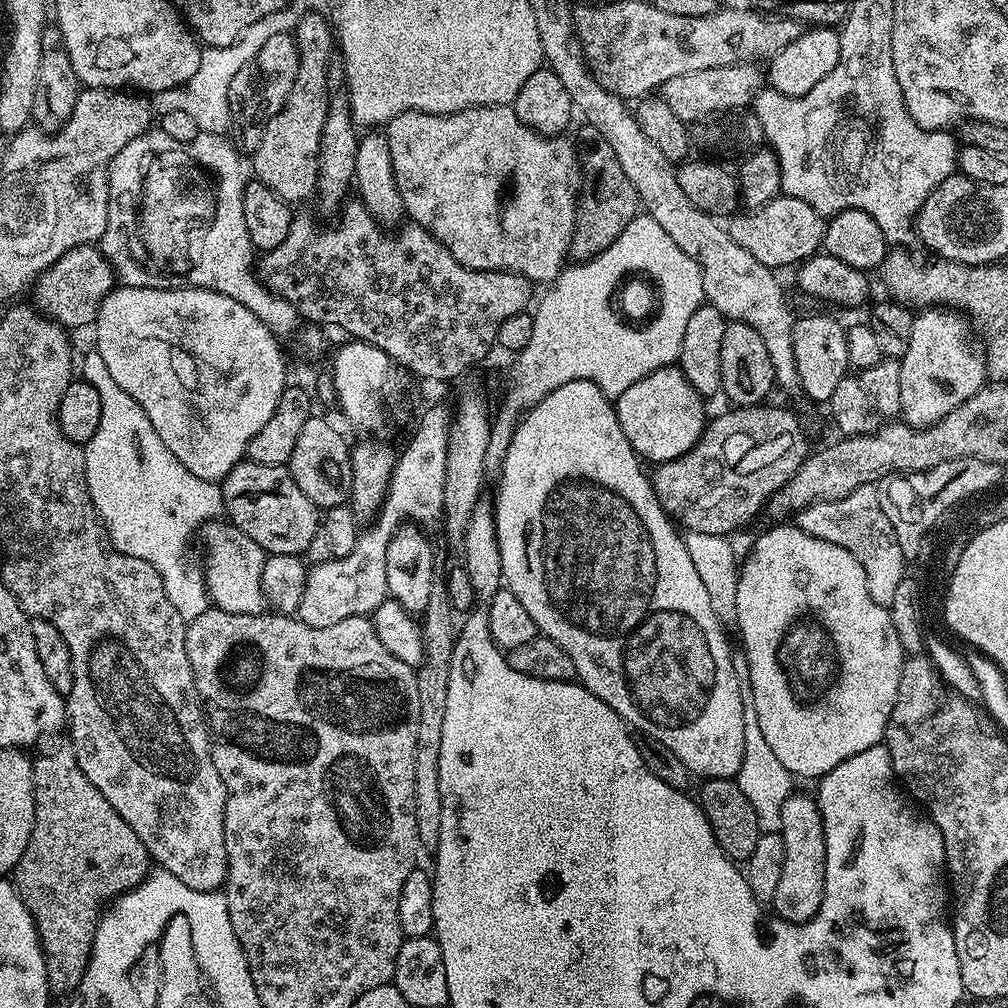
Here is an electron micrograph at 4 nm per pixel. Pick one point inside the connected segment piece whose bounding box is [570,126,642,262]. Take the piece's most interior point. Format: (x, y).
(614, 203)

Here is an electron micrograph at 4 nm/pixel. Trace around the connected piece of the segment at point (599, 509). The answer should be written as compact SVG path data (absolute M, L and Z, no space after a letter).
M566 382L566 386L558 386L558 390L546 394L542 402L527 409L512 431L512 441L498 473L500 485L496 488L496 500L494 499L502 580L512 591L514 598L522 602L522 606L530 613L530 618L534 618L537 633L549 636L551 640L558 642L558 646L562 646L562 650L566 650L566 654L570 654L579 683L602 698L602 702L606 702L606 706L610 706L610 710L618 713L624 723L637 733L652 733L666 747L674 750L674 754L678 754L678 759L682 761L682 766L686 766L693 777L726 780L735 777L744 757L743 702L732 665L734 652L732 648L728 649L725 629L714 614L714 606L710 606L706 586L702 586L702 578L698 578L698 570L694 570L694 562L690 562L690 554L686 554L684 537L658 502L649 473L644 473L643 466L645 467L641 457L630 446L626 434L622 434L613 401L602 389L594 386L594 382Z

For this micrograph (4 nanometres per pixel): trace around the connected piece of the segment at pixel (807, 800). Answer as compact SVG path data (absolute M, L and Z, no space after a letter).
M800 790L782 802L782 826L779 830L785 847L781 877L774 899L775 915L791 924L805 924L818 914L824 893L824 871L826 870L826 834L820 807L811 795L803 796Z

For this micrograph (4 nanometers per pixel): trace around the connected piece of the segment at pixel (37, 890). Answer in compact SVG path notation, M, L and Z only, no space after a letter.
M56 738L49 744L52 745L32 761L34 830L30 834L30 842L26 842L26 850L22 850L22 858L10 873L10 879L32 915L40 949L44 952L49 989L53 993L68 994L79 986L88 965L96 922L102 915L102 909L144 881L150 872L150 857L142 838L130 830L118 810L114 810L114 806L110 806L110 802L106 802L106 798L102 798L102 794L88 781L86 774L82 774L76 749L71 743L64 741L63 744L60 738Z

